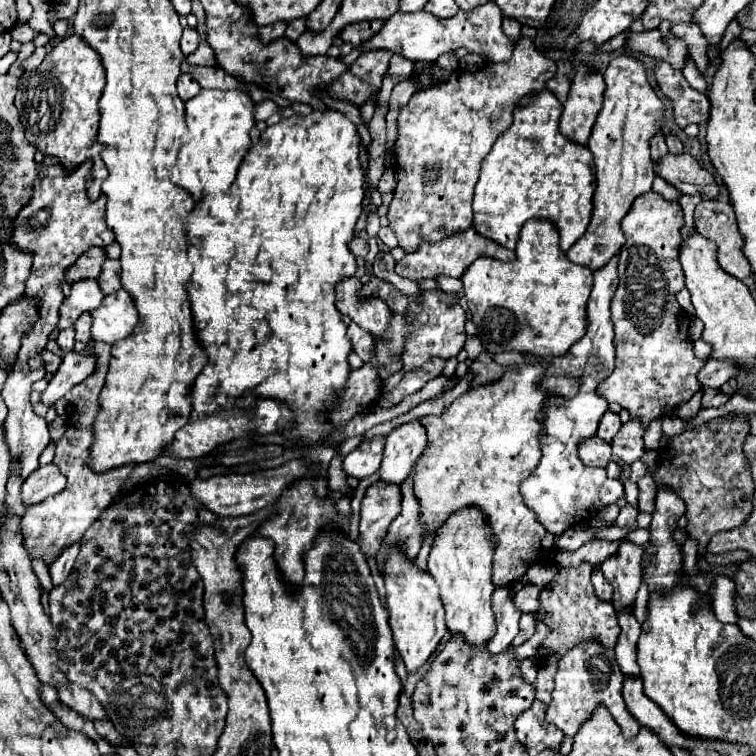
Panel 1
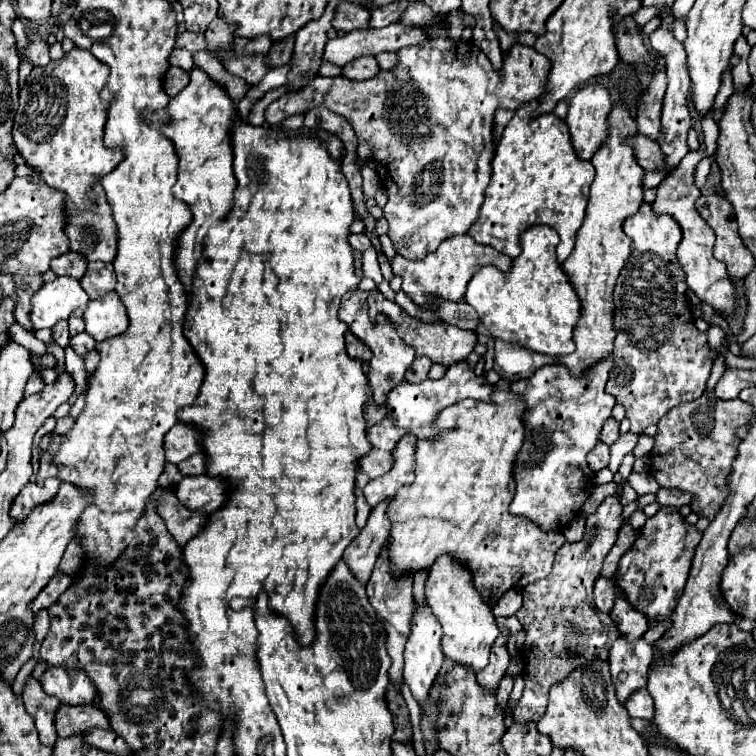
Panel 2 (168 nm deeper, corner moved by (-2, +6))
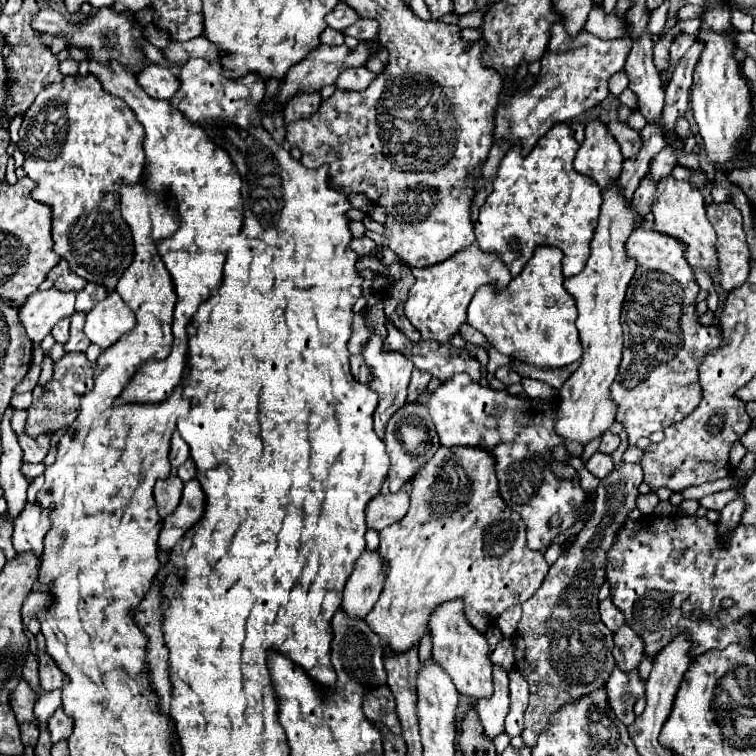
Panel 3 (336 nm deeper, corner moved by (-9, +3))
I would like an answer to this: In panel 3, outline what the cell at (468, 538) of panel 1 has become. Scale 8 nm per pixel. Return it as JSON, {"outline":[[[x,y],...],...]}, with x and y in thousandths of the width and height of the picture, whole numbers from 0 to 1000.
{"outline":[[[608,792],[587,798],[577,808],[577,813],[571,813],[569,837],[571,837],[571,872],[595,893],[606,917],[624,925],[648,922],[651,919],[651,877],[646,872],[646,851],[643,851],[643,843],[635,840],[616,821]]]}

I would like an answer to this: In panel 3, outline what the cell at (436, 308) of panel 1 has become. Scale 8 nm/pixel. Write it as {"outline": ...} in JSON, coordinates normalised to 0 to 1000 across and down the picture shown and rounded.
{"outline":[[[511,425],[511,433],[513,433],[513,446],[508,451],[511,459],[516,464],[529,464],[548,480],[550,488],[566,491],[582,507],[593,504],[603,493],[619,493],[624,504],[635,504],[635,480],[630,475],[622,475],[614,462],[577,451],[542,454],[534,440],[519,433],[516,425]]]}

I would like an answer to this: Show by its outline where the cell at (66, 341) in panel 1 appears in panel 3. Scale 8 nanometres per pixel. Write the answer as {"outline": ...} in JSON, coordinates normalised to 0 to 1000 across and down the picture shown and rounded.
{"outline":[[[79,422],[79,427],[74,427],[74,433],[69,433],[66,443],[74,448],[74,454],[90,451],[90,433],[93,433],[93,422]]]}

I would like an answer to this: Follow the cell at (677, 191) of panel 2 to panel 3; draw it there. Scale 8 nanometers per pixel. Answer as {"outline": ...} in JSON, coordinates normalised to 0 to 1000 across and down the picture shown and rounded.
{"outline":[[[878,234],[870,239],[870,250],[862,266],[862,284],[868,295],[868,306],[894,313],[899,321],[905,321],[905,340],[913,348],[913,353],[926,353],[937,358],[939,364],[950,361],[950,345],[947,345],[947,308],[934,290],[931,276],[931,261],[929,255],[915,247],[910,239],[897,239],[892,234]]]}

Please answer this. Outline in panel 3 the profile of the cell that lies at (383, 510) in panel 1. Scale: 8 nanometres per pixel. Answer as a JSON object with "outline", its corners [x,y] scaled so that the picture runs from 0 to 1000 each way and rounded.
{"outline":[[[481,729],[471,742],[471,753],[458,769],[452,792],[455,808],[460,808],[460,813],[471,813],[471,819],[481,819],[505,784],[508,761],[511,750],[505,747],[503,734]]]}

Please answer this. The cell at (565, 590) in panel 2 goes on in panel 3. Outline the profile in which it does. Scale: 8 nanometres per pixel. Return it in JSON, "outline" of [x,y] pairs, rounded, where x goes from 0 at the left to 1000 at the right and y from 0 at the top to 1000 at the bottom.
{"outline":[[[820,612],[810,628],[799,631],[788,647],[791,657],[786,665],[786,681],[772,694],[772,700],[765,705],[762,718],[738,737],[738,742],[728,750],[725,761],[720,763],[720,774],[704,787],[704,792],[690,798],[690,819],[680,843],[680,872],[683,872],[683,888],[690,890],[690,896],[698,901],[701,909],[701,933],[696,938],[696,964],[690,970],[693,983],[704,991],[709,985],[712,972],[725,959],[725,951],[730,940],[738,940],[746,930],[757,930],[762,925],[770,925],[772,919],[780,919],[783,914],[791,914],[802,906],[812,880],[810,858],[812,845],[810,835],[794,821],[791,813],[791,779],[799,774],[799,750],[802,750],[802,731],[815,716],[815,702],[828,689],[831,676],[841,671],[844,657],[844,642],[849,639],[852,626],[847,612]]]}

